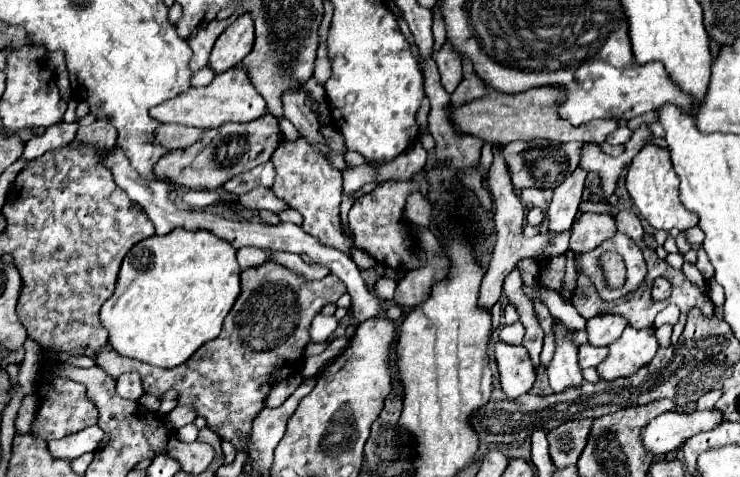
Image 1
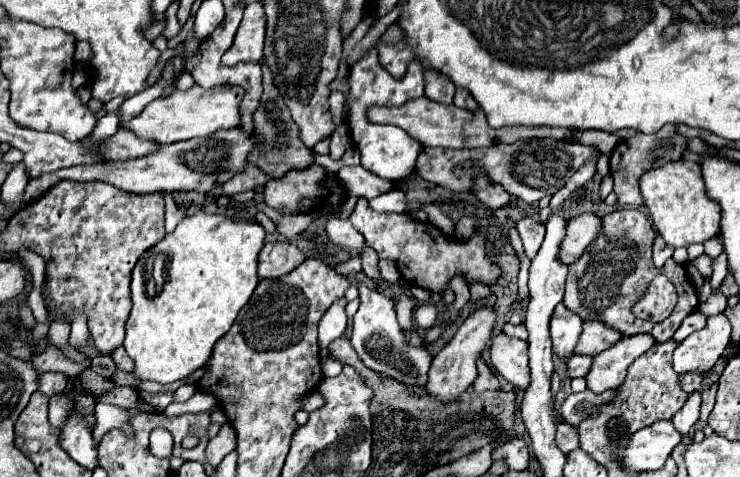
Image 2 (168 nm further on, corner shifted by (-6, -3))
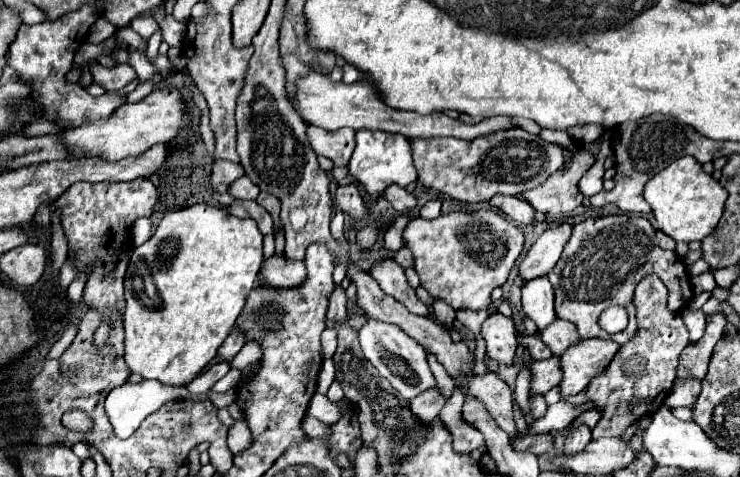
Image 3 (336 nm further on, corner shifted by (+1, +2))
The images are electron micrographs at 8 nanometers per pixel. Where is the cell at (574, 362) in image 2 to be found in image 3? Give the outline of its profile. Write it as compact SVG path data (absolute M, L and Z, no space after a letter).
M551 356L541 362L533 362L531 370L531 390L533 394L547 394L553 386L561 382L561 362L559 356Z

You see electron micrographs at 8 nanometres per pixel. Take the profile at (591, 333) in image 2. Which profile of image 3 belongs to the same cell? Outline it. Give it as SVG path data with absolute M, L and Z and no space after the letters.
M555 320L551 326L547 326L547 328L541 332L541 340L543 340L551 350L559 350L559 352L553 352L555 356L561 356L569 346L575 346L581 338L577 338L577 328L573 326L573 322Z

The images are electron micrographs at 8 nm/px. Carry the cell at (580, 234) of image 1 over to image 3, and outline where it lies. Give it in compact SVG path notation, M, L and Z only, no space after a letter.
M559 224L555 228L545 230L537 238L537 242L531 246L531 250L527 252L527 256L519 268L519 276L523 280L533 280L537 276L545 276L557 264L571 232L573 232L571 224Z

